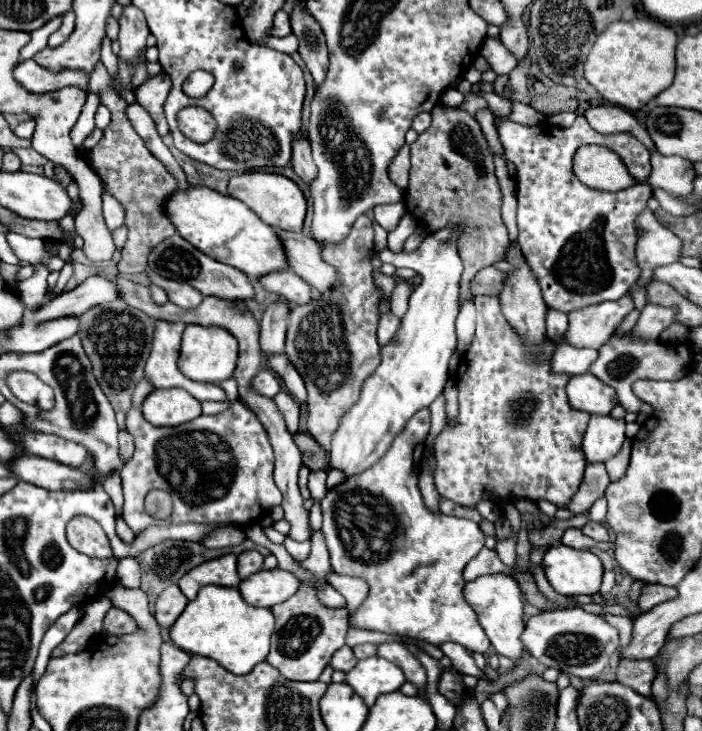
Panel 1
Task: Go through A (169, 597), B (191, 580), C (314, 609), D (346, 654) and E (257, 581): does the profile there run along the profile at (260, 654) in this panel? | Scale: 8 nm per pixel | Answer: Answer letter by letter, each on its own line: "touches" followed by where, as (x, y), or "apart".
A: touches (179, 615)
B: touches (212, 585)
C: touches (269, 643)
D: apart
E: touches (250, 604)

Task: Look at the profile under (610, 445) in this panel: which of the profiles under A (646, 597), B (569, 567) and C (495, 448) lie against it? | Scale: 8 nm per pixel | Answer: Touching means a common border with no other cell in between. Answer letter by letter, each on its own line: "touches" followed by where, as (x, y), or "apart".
A: apart
B: apart
C: touches (582, 440)

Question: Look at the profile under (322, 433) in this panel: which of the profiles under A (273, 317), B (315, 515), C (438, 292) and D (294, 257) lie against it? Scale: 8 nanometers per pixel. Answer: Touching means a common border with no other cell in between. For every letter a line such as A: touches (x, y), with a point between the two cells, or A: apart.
A: touches (287, 329)
B: apart
C: touches (356, 402)
D: touches (331, 266)

